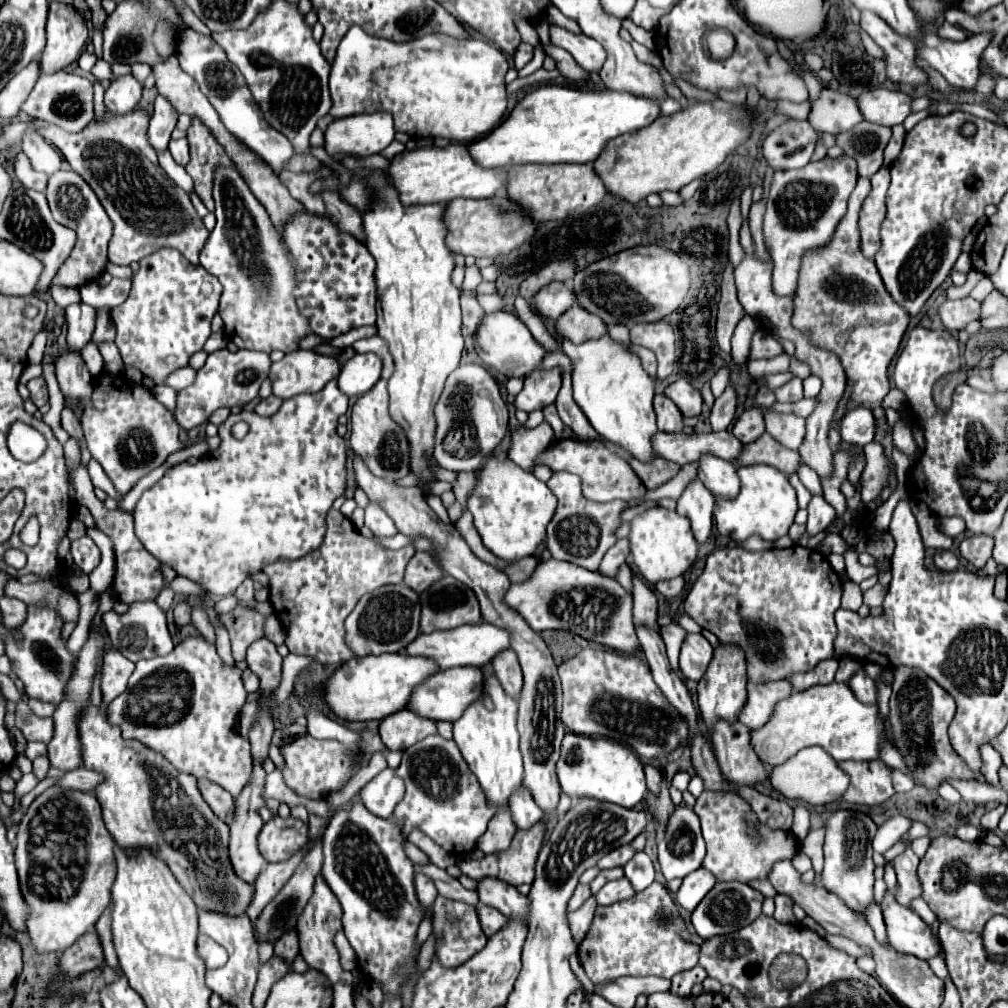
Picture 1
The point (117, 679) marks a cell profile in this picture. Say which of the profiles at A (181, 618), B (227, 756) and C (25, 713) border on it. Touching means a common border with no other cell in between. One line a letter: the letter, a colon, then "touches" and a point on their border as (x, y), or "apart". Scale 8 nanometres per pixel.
A: apart
B: touches (125, 688)
C: apart

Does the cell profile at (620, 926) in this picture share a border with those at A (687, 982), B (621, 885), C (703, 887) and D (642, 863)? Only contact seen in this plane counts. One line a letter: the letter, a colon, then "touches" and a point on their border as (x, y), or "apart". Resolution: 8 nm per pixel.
A: touches (683, 972)
B: touches (616, 902)
C: touches (674, 901)
D: touches (645, 888)

